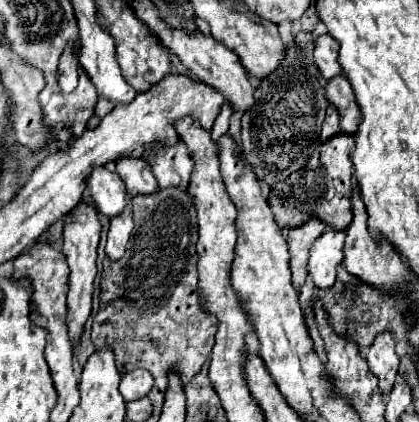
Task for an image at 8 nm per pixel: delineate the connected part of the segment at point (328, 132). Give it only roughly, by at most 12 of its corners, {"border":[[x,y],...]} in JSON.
{"border":[[333,105],[327,109],[327,117],[321,129],[321,141],[337,135],[339,129],[339,113]]}

